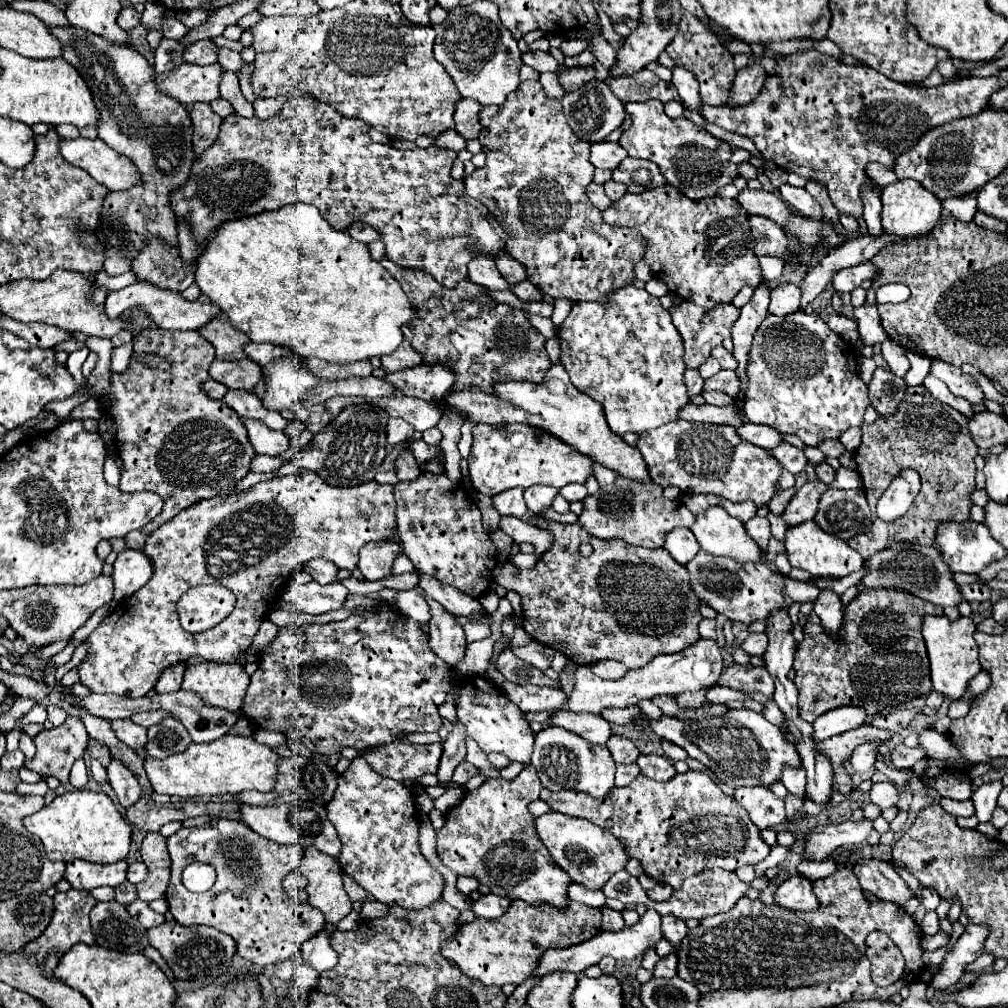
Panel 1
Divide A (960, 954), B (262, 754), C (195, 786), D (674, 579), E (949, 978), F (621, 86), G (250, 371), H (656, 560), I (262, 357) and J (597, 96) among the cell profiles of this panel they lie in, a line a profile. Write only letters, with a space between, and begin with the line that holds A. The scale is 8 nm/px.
A E
B C
D H
F
G
I
J

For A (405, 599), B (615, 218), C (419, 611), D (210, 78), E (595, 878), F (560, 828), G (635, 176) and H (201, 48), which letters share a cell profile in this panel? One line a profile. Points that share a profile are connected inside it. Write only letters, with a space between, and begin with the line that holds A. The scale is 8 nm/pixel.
A C
B
D
E F
G
H

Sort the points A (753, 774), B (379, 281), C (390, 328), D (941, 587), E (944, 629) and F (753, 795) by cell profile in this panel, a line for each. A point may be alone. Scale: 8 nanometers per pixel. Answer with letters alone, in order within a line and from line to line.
A
B C
D
E
F

